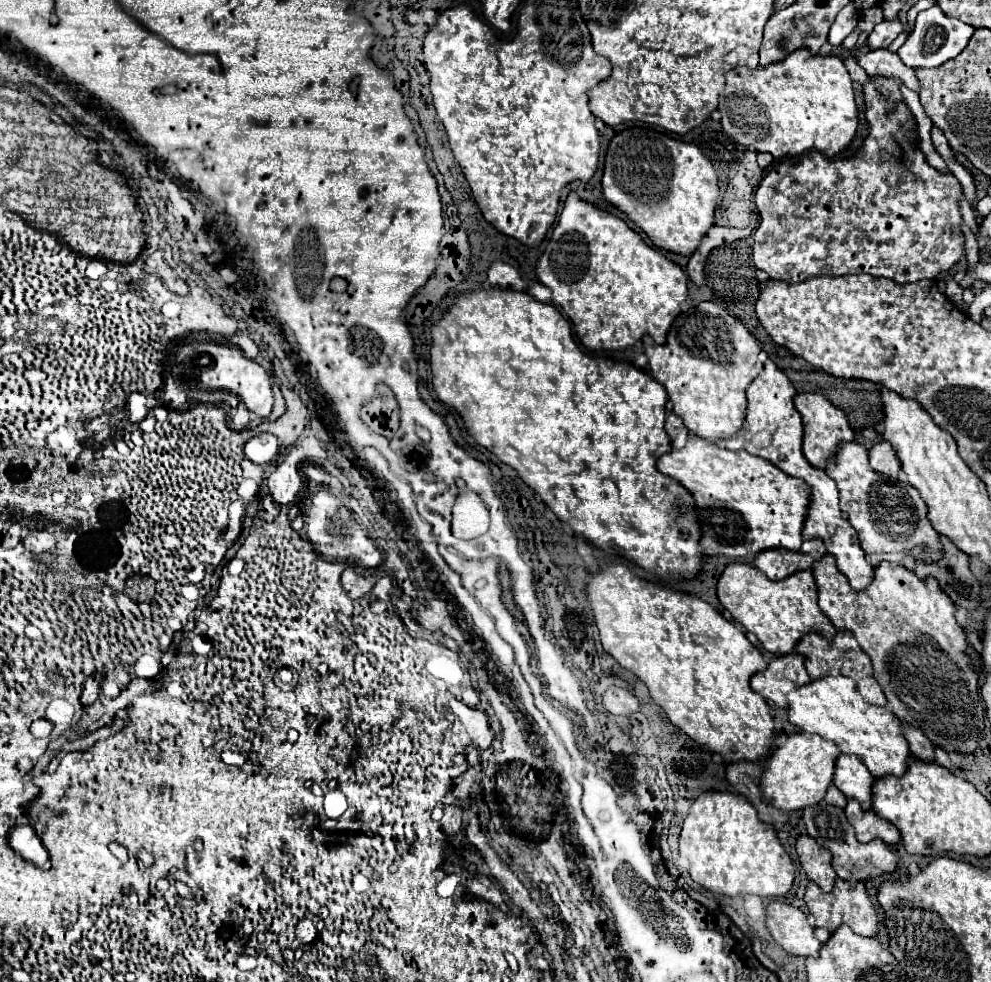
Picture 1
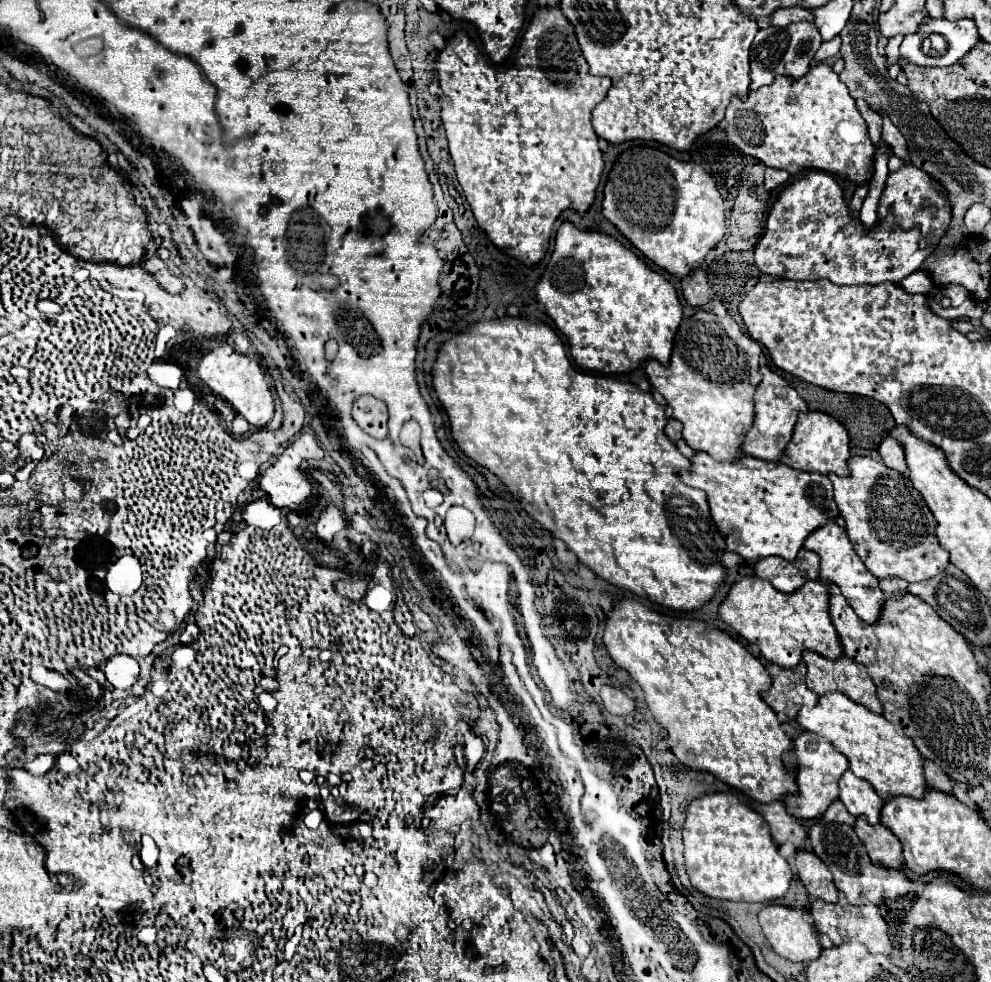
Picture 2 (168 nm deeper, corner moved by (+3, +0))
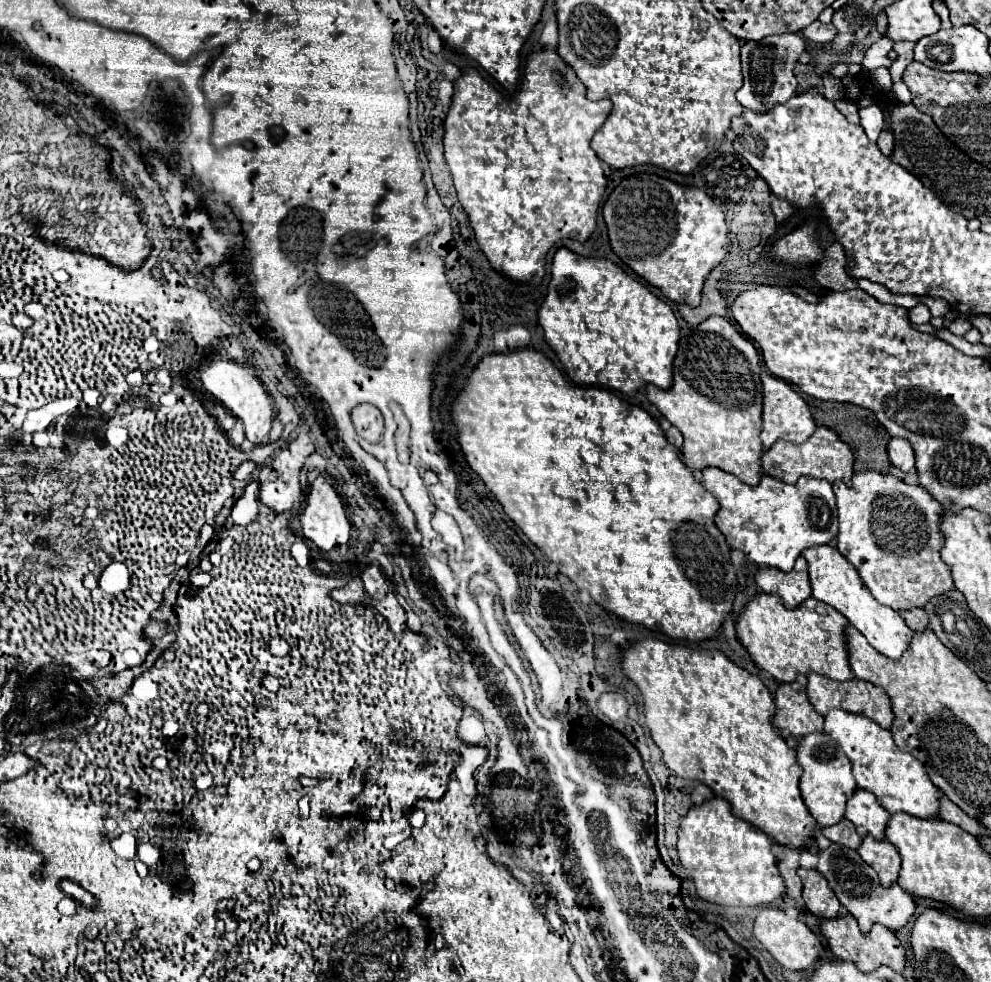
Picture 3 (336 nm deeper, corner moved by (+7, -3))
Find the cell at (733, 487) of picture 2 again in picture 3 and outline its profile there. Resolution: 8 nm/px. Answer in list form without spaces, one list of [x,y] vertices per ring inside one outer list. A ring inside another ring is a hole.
[[[710,467],[702,471],[702,485],[720,503],[716,525],[724,533],[728,545],[744,551],[744,555],[754,563],[792,571],[794,561],[804,549],[828,545],[838,533],[836,497],[828,481],[800,477],[798,483],[788,485],[764,475],[756,487],[750,487],[738,477]],[[748,523],[754,527],[748,527]]]

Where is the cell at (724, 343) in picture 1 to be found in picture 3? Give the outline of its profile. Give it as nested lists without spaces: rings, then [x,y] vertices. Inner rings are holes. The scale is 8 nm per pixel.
[[[710,317],[680,339],[680,349],[674,359],[674,385],[664,391],[654,385],[646,387],[646,397],[658,411],[682,433],[684,437],[684,465],[690,469],[718,467],[726,473],[740,477],[746,485],[758,485],[762,471],[762,381],[760,381],[760,359],[754,343],[746,339],[730,319]]]

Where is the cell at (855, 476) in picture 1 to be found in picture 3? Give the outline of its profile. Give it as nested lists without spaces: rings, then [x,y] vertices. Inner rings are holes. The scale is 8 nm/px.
[[[876,471],[858,473],[852,477],[852,485],[836,481],[834,495],[838,499],[838,551],[856,567],[864,585],[870,593],[894,611],[908,611],[914,607],[924,607],[928,599],[944,595],[954,589],[950,567],[940,559],[940,549],[944,547],[944,535],[940,531],[942,505],[922,487],[908,485],[894,475],[882,475]]]

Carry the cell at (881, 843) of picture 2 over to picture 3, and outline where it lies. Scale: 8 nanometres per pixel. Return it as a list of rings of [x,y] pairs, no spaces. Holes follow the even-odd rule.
[[[868,835],[862,841],[858,853],[878,873],[880,883],[884,887],[890,887],[892,883],[896,883],[898,871],[900,871],[900,855],[898,855],[896,847],[890,841],[886,841],[886,839],[876,841]]]

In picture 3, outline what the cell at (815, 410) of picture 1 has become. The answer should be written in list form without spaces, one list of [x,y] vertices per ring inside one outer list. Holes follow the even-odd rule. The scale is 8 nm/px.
[[[818,427],[816,433],[806,441],[806,443],[784,443],[776,441],[762,457],[762,469],[770,477],[782,479],[784,483],[796,483],[798,477],[808,475],[814,479],[826,479],[828,483],[834,481],[844,481],[850,483],[854,471],[854,455],[846,443],[838,439],[838,435],[826,427]]]

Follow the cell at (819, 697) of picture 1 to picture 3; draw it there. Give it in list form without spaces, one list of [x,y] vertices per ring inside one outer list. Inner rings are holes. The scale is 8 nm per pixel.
[[[834,709],[824,717],[824,733],[828,733],[844,749],[852,763],[852,773],[860,789],[876,795],[878,803],[890,813],[908,813],[920,819],[936,819],[940,807],[940,791],[928,779],[924,765],[908,751],[896,747],[892,733],[870,719]]]

